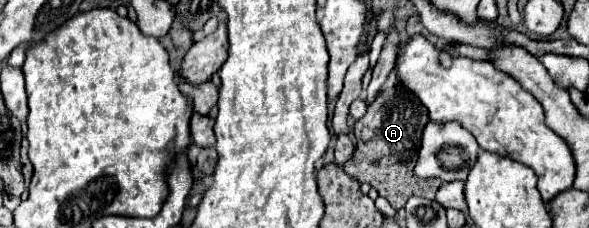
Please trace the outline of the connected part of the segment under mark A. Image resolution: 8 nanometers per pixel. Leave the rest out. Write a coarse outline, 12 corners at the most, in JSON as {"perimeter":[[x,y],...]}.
{"perimeter":[[390,74],[356,120],[344,172],[394,210],[434,200],[412,166],[428,112]]}

